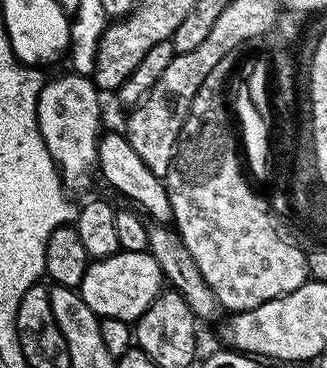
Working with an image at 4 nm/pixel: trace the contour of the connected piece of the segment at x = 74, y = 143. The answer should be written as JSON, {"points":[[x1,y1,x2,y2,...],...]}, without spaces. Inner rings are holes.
{"points":[[67,72,43,85,37,102,38,129,52,154,54,163,63,178,63,185,69,190,80,190,90,182,90,172,98,161,100,128,100,92,97,85,83,74]]}

